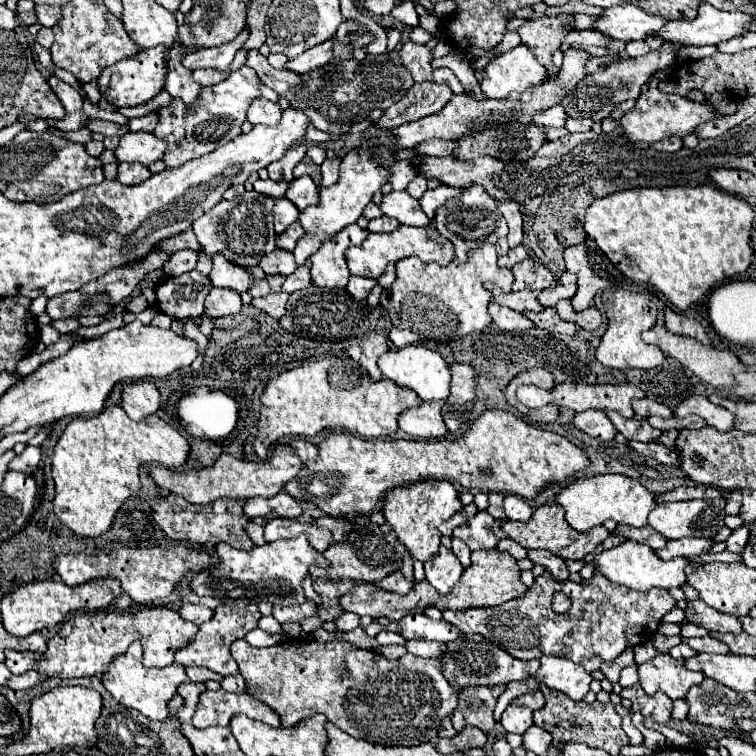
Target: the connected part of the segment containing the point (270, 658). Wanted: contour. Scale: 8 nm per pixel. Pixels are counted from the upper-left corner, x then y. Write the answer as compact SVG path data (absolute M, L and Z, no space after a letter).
M245 638L241 640L235 640L231 644L231 654L233 658L237 660L239 664L239 670L241 670L241 676L245 678L245 690L255 696L257 700L261 700L263 704L267 704L269 708L273 708L279 716L281 716L281 724L283 728L293 728L295 724L299 724L301 720L307 720L315 714L325 714L329 718L329 722L333 722L335 726L339 726L343 732L351 734L353 738L363 738L367 742L373 742L373 744L381 744L381 746L419 746L423 742L431 742L437 738L437 732L439 732L439 726L443 722L443 718L447 718L455 704L457 704L457 688L451 688L451 684L447 684L447 678L443 676L443 664L441 660L433 660L433 658L417 658L413 654L407 654L399 660L387 660L383 654L379 652L371 652L371 650L359 650L355 648L353 644L349 642L327 642L327 644L321 644L317 640L285 640L277 646L269 646L269 648L253 648L251 644L247 644Z

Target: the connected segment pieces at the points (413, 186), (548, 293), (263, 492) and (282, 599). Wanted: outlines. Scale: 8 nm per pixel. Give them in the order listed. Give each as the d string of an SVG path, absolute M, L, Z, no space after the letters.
M417 176L417 178L411 180L409 186L407 186L407 192L409 192L413 198L417 198L417 200L423 196L425 190L427 190L427 180L423 180L423 176Z
M553 282L547 290L543 290L541 294L539 294L539 302L545 306L545 308L555 308L555 304L559 302L559 300L563 300L563 298L567 298L567 300L571 300L573 296L575 296L575 292L577 292L577 286L575 284L569 284L569 286L563 286L563 284L559 284L559 282Z
M279 444L271 450L269 460L265 462L249 462L249 460L239 460L231 454L221 454L211 468L203 468L203 470L153 468L151 478L161 490L181 496L191 504L203 506L203 504L213 504L219 498L233 498L243 502L255 496L263 496L263 498L277 496L279 492L285 490L287 480L293 480L293 476L297 476L301 468L303 468L303 462L297 456L297 452L289 444Z
M295 536L291 540L277 540L271 544L263 544L263 546L255 546L253 550L245 552L245 550L235 550L229 544L217 544L217 556L219 556L219 564L211 566L205 572L199 572L191 578L189 586L193 588L193 592L197 596L211 596L221 600L223 604L235 604L235 600L239 600L239 604L261 604L263 600L273 604L273 606L291 606L295 604L303 604L305 600L305 592L303 592L303 580L309 576L309 568L311 566L319 566L319 568L329 568L329 560L323 558L321 552L317 552L315 548L311 548L307 536Z

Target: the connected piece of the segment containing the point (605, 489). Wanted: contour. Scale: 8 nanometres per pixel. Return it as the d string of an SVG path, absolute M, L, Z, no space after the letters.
M601 474L595 478L575 480L567 486L557 502L565 508L565 520L577 532L589 532L595 526L601 526L605 520L615 520L619 524L627 524L633 528L647 526L647 516L655 508L655 496L635 478L619 476L619 474Z

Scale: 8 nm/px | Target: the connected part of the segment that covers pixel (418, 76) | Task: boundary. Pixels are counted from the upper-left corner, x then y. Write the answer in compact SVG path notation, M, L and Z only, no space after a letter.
M405 42L399 50L401 64L411 72L415 82L433 82L433 68L431 68L431 50L423 44Z

